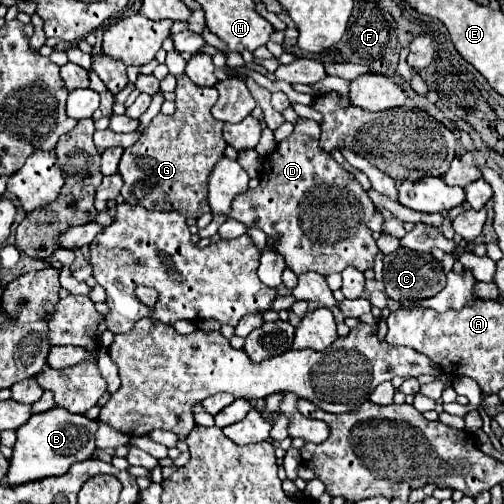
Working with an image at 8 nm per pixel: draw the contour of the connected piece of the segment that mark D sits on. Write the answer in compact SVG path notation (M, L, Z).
M298 118L294 124L294 132L278 142L276 150L264 160L264 176L260 176L260 184L254 190L246 190L232 200L230 216L250 228L264 230L268 236L268 246L282 254L286 266L294 274L306 274L310 270L320 272L322 276L330 276L334 272L342 272L346 266L354 266L360 272L374 266L374 256L378 254L376 240L372 238L372 230L368 228L368 220L374 216L376 208L362 190L360 182L344 170L330 154L320 150L320 124L308 118Z

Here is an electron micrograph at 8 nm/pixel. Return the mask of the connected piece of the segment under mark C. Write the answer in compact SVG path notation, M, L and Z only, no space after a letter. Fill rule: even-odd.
M398 248L396 252L384 256L384 284L386 284L386 294L392 300L398 300L404 304L404 302L430 298L444 288L444 282L446 282L446 274L440 262L432 254L420 254L408 248Z

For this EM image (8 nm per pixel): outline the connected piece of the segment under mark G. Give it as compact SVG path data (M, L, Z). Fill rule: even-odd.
M186 74L178 76L174 114L156 116L144 130L142 138L124 150L120 160L118 172L124 178L122 196L128 204L146 206L156 212L176 210L194 218L210 210L206 202L206 178L226 146L222 138L222 122L210 114L216 98L216 88L196 86Z

